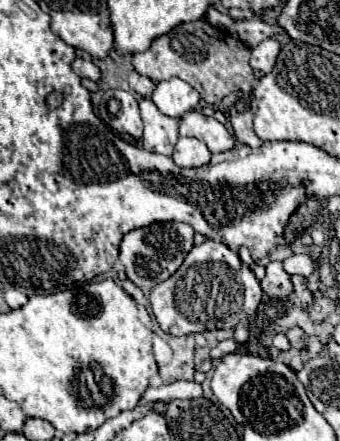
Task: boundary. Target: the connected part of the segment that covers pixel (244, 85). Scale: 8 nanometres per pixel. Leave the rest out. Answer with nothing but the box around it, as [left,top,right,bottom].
[133,19,255,105]

